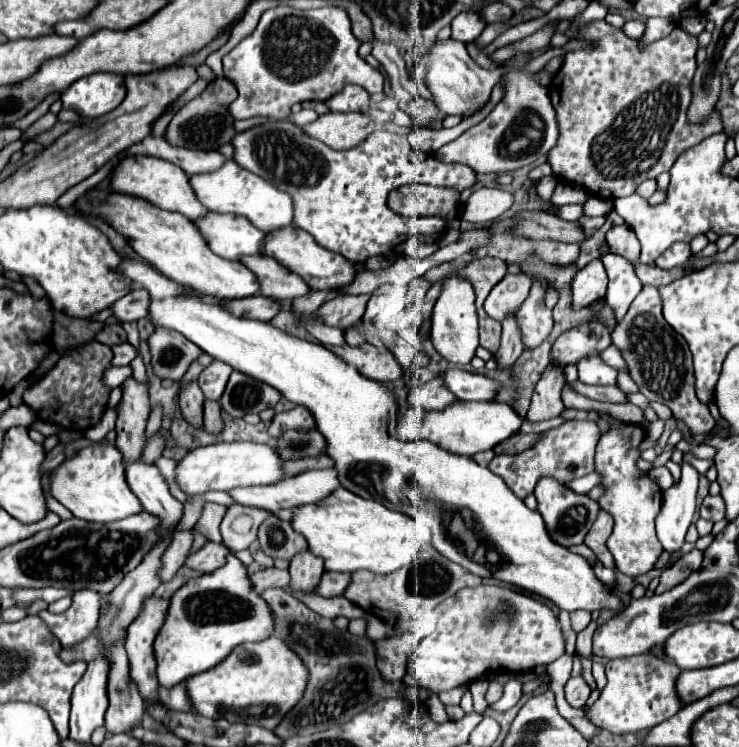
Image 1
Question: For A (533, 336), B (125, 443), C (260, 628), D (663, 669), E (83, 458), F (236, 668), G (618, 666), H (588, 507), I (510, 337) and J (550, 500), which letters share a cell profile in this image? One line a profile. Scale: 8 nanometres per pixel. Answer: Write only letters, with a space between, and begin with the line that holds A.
A
B
C
D G
E
F
H J
I

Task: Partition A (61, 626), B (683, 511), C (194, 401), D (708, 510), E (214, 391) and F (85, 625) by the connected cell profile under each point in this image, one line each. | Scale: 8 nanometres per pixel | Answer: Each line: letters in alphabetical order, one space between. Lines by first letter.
A F
B
C
D
E

